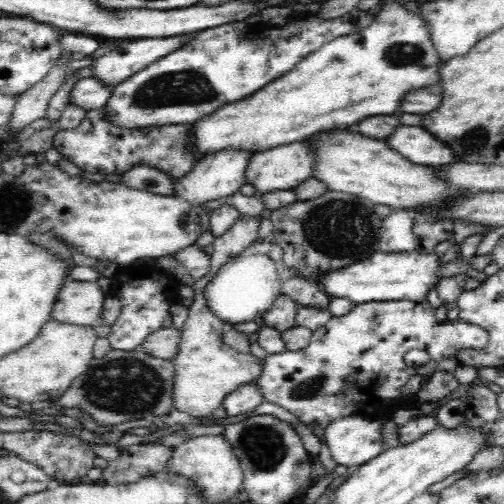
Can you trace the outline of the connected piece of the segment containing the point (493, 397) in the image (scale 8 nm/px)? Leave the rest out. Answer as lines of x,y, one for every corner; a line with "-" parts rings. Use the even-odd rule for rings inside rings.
484,384
474,387
459,398
451,399
440,406
438,424
445,428
460,428
461,423
480,425
498,420
500,409
497,394

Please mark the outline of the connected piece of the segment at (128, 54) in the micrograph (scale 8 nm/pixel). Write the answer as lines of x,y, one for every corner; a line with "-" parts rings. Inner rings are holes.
189,35
117,41
116,45
93,61
92,77
118,86
129,76
177,49

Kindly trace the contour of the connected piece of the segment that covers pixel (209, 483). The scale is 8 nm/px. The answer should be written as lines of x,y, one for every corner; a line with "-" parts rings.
203,435
182,443
172,454
164,471
190,478
196,483
198,491
202,491
212,502
224,502
242,490
244,475
239,462
239,456
236,456
235,449
227,441
226,435

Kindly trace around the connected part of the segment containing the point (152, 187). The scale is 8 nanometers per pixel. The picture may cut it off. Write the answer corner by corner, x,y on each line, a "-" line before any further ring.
140,164
121,176
120,183
134,190
167,196
174,194
174,180
168,174
154,169
154,167

